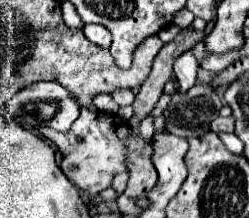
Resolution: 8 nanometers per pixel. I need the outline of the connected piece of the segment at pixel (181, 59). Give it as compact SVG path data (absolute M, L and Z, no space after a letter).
M191 51L179 55L177 61L173 63L173 73L175 73L177 81L183 81L183 91L187 91L195 85L197 69L199 69L199 61L193 57Z

